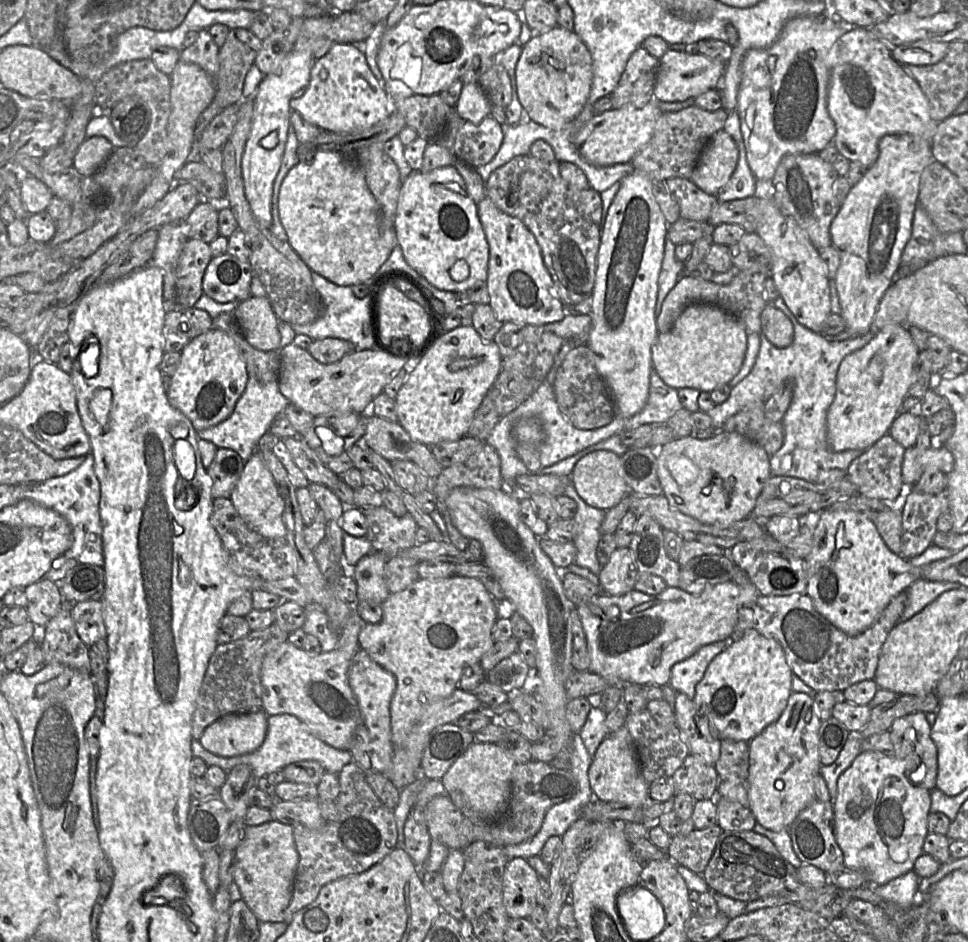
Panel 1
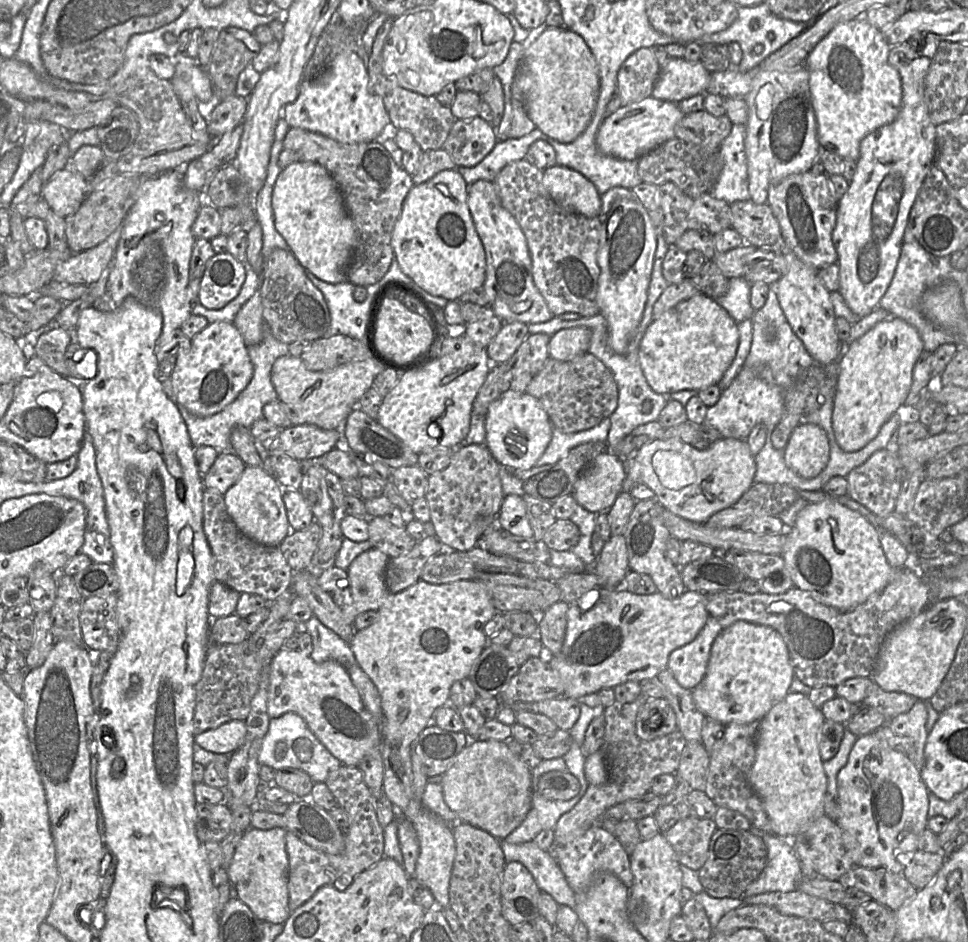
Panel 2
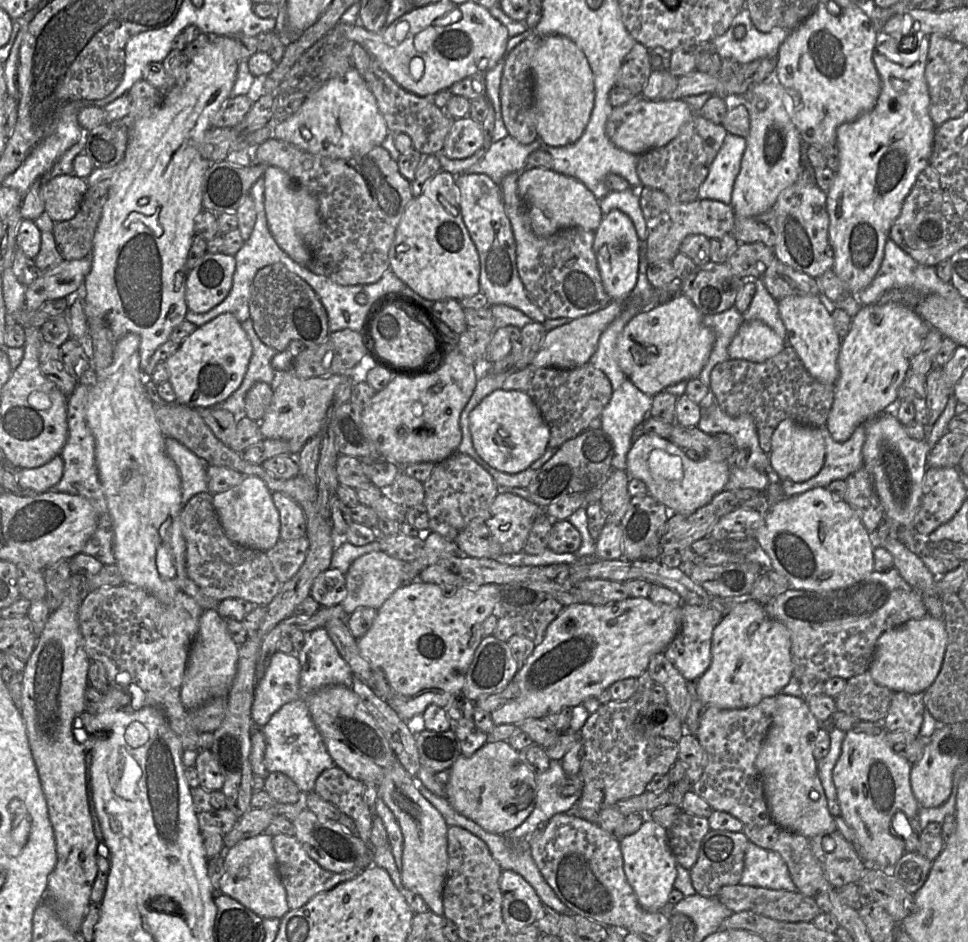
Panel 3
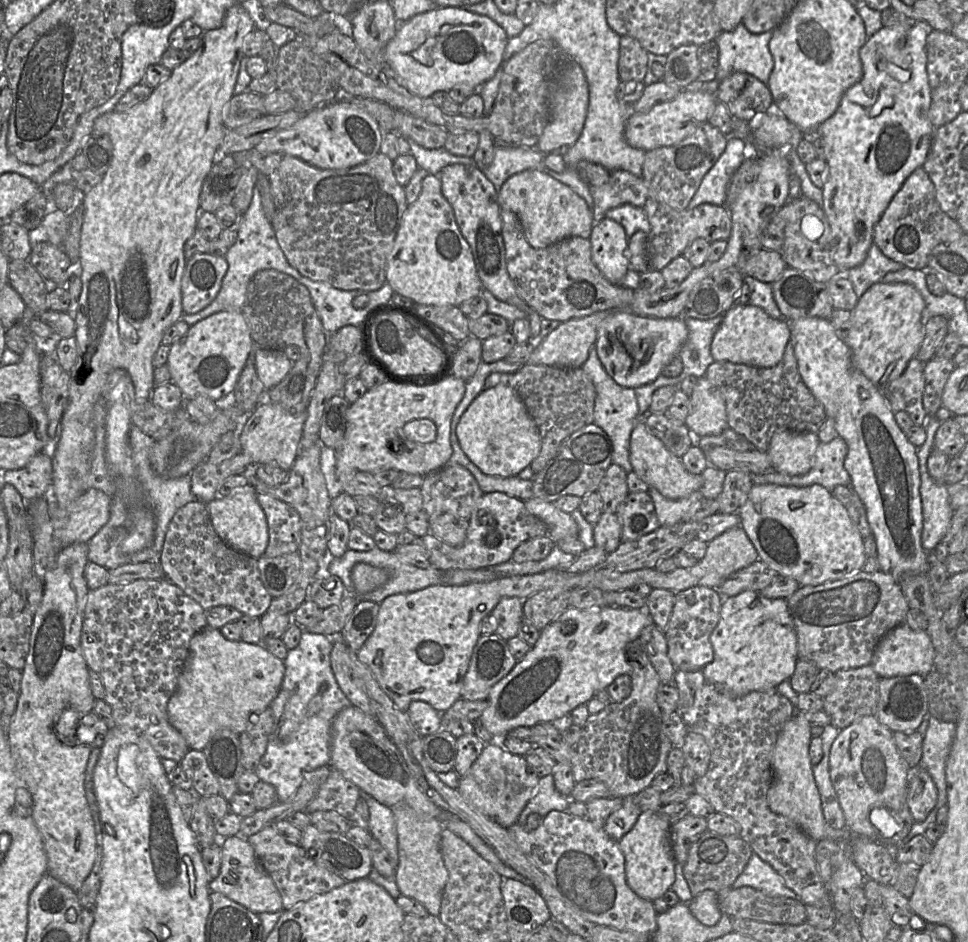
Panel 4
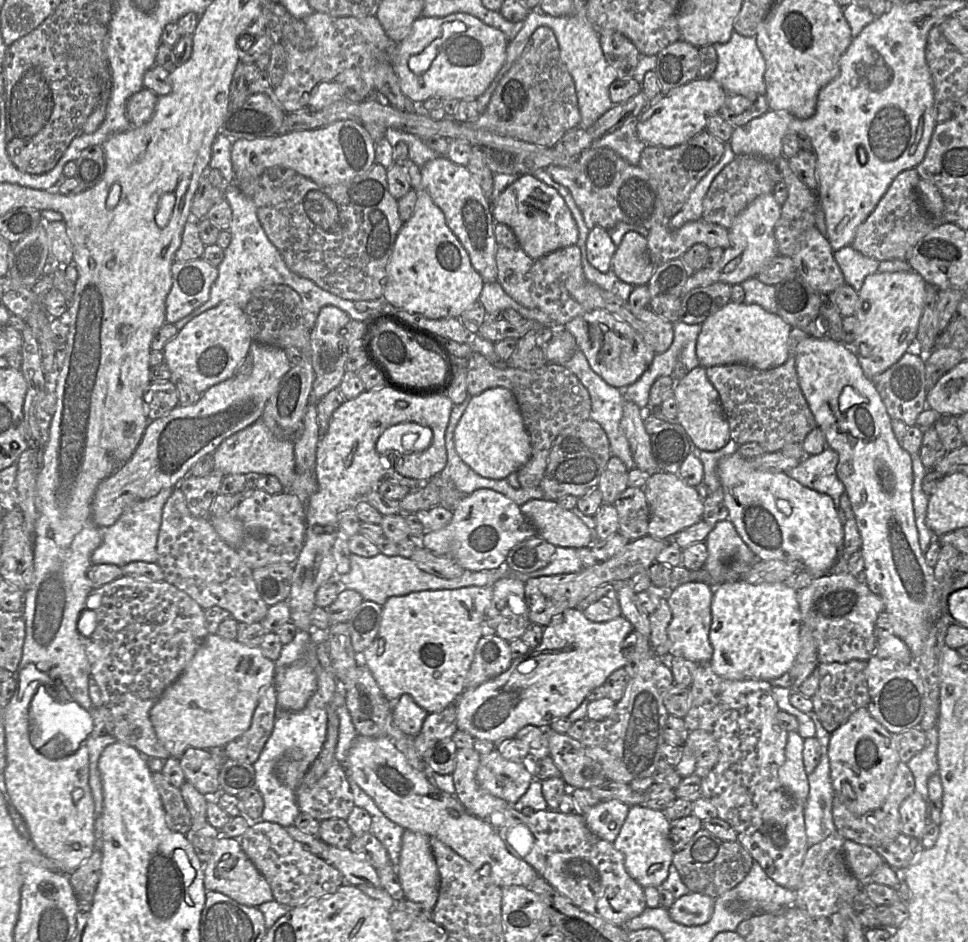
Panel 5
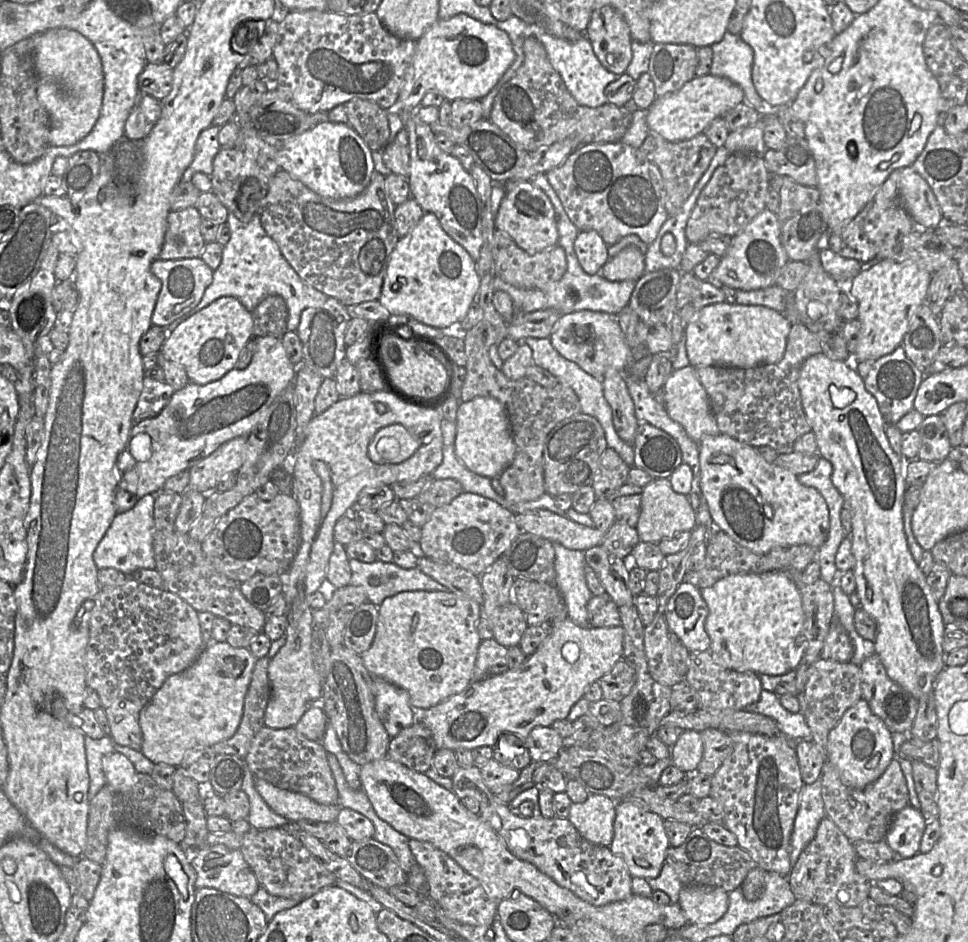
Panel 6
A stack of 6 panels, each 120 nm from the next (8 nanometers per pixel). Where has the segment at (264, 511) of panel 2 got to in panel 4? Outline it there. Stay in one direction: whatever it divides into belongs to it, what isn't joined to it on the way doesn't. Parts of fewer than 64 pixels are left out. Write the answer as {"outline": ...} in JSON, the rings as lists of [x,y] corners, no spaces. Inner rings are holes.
{"outline":[[[250,483],[226,497],[217,496],[207,506],[212,525],[224,543],[257,559],[264,555],[269,538],[267,519],[257,501],[257,492]]]}

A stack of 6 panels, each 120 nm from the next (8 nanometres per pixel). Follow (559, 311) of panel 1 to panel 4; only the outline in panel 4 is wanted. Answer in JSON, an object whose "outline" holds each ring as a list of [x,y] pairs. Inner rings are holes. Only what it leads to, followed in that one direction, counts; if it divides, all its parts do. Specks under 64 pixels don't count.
{"outline":[[[450,164],[444,167],[437,176],[441,180],[442,193],[453,208],[457,225],[470,245],[483,288],[499,300],[524,311],[530,322],[531,340],[541,341],[543,339],[540,337],[542,317],[518,295],[507,271],[501,208],[494,185],[475,165]]]}

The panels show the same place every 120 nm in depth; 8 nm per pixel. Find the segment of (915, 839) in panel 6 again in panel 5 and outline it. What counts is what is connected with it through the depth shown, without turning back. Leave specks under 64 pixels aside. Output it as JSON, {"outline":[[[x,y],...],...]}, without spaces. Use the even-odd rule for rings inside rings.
{"outline":[[[914,791],[899,808],[901,817],[901,833],[922,839],[928,820],[928,805],[921,794]]]}

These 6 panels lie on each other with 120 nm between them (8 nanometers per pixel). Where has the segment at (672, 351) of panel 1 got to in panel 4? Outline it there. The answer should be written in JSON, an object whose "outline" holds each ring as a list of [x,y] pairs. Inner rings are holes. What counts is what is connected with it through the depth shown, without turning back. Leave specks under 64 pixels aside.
{"outline":[[[613,311],[598,327],[595,347],[607,373],[623,387],[653,382],[688,339],[683,317],[652,318],[630,311]]]}

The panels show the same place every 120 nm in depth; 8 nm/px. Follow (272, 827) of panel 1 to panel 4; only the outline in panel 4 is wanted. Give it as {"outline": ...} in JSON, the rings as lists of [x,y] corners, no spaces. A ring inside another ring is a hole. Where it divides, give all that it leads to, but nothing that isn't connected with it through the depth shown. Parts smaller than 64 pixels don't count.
{"outline":[[[230,836],[219,838],[216,843],[221,847],[222,861],[219,875],[209,882],[210,891],[224,894],[256,914],[282,911],[281,895],[248,840],[241,836]]]}

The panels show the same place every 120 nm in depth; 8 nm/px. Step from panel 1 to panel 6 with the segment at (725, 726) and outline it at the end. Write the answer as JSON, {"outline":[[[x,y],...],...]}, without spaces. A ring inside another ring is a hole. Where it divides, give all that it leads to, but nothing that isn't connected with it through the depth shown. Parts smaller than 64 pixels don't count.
{"outline":[[[786,571],[733,574],[700,589],[700,592],[708,606],[705,629],[710,638],[710,651],[720,666],[737,672],[751,671],[758,675],[776,676],[795,670],[803,662],[806,620],[802,597]]]}

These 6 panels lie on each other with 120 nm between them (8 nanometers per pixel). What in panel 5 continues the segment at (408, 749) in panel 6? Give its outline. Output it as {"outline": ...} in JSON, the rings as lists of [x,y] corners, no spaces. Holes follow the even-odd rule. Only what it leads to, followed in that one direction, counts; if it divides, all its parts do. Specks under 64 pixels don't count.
{"outline":[[[455,704],[441,712],[429,713],[421,731],[414,736],[414,745],[418,754],[425,760],[425,754],[438,740],[452,737],[457,730],[457,712]]]}

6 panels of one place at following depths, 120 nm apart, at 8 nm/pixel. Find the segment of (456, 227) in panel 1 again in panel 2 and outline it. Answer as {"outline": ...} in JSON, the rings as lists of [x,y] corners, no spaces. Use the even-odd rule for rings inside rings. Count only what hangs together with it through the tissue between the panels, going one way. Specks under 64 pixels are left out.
{"outline":[[[457,169],[443,170],[424,183],[414,184],[403,202],[401,214],[392,232],[391,245],[394,251],[394,257],[403,273],[429,294],[443,297],[449,301],[458,300],[464,293],[482,287],[485,282],[486,255],[467,205],[468,187],[469,185]]]}

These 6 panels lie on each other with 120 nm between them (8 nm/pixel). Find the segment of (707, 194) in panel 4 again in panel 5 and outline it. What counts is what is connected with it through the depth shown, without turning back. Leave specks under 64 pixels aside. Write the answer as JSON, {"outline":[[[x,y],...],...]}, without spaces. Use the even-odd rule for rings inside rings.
{"outline":[[[730,141],[724,143],[724,154],[720,161],[701,179],[692,190],[683,208],[668,220],[668,227],[676,230],[687,222],[697,221],[702,218],[704,197],[715,177],[736,157]]]}

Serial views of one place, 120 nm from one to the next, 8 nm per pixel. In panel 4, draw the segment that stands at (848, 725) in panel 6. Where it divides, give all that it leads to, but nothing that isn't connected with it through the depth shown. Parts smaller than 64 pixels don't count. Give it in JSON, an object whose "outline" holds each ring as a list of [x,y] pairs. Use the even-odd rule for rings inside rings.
{"outline":[[[875,715],[859,718],[842,729],[830,749],[830,777],[845,817],[845,828],[853,835],[883,843],[885,836],[871,822],[870,812],[874,808],[899,810],[900,803],[908,795],[908,767],[902,759],[893,732],[882,725]]]}

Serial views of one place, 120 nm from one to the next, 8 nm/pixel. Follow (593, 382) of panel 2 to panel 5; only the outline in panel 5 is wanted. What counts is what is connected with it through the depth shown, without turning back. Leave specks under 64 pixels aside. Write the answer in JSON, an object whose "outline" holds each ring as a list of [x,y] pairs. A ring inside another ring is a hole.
{"outline":[[[472,351],[467,358],[467,371],[467,393],[470,396],[495,387],[506,388],[514,395],[532,447],[529,461],[517,471],[518,481],[522,488],[539,487],[556,437],[566,427],[590,419],[591,399],[588,390],[565,365],[557,363],[547,363],[533,371],[499,368],[482,354]]]}

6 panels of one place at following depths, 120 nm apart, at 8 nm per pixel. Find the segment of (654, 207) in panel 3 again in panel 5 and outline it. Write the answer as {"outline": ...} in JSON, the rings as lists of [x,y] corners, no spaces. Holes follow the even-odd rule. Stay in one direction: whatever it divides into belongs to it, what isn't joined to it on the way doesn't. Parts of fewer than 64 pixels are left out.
{"outline":[[[703,219],[691,221],[676,230],[668,227],[668,220],[655,224],[648,235],[648,252],[652,263],[660,266],[681,258],[695,244],[704,244],[709,249],[730,245],[729,230]]]}

